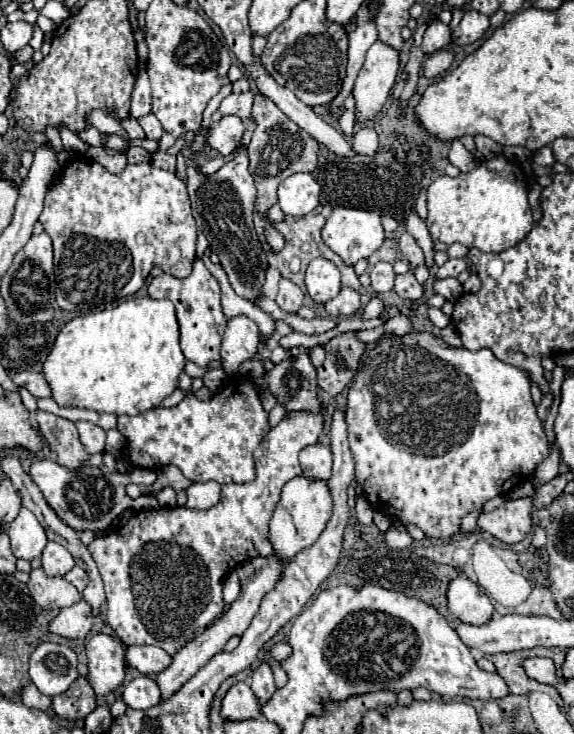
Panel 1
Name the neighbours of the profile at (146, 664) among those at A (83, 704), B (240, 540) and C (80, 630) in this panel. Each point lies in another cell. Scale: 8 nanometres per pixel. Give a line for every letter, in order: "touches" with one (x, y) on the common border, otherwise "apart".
A: apart
B: touches (151, 644)
C: apart

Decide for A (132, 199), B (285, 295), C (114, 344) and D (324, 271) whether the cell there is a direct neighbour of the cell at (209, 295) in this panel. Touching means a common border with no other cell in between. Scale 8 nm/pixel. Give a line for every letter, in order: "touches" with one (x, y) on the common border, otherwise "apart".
A: touches (181, 277)
B: apart
C: touches (176, 319)
D: apart

